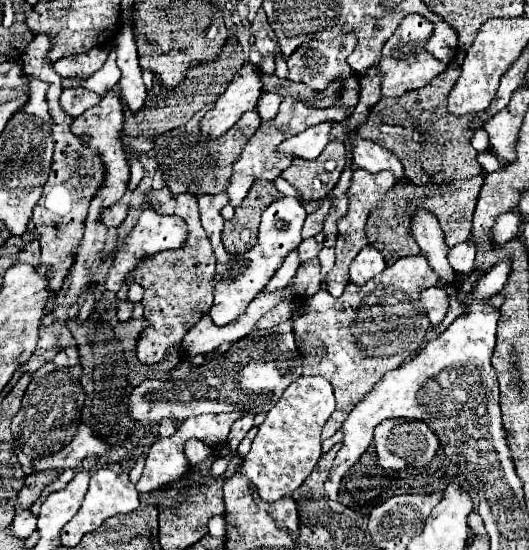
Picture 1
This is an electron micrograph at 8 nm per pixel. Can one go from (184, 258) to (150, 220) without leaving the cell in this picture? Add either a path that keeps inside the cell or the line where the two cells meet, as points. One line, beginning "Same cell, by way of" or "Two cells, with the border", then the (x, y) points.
Two cells, with the border (138, 266), (145, 259), (151, 258), (157, 253), (183, 248), (186, 246), (189, 234), (187, 222), (182, 217), (175, 214), (159, 213), (149, 207)

